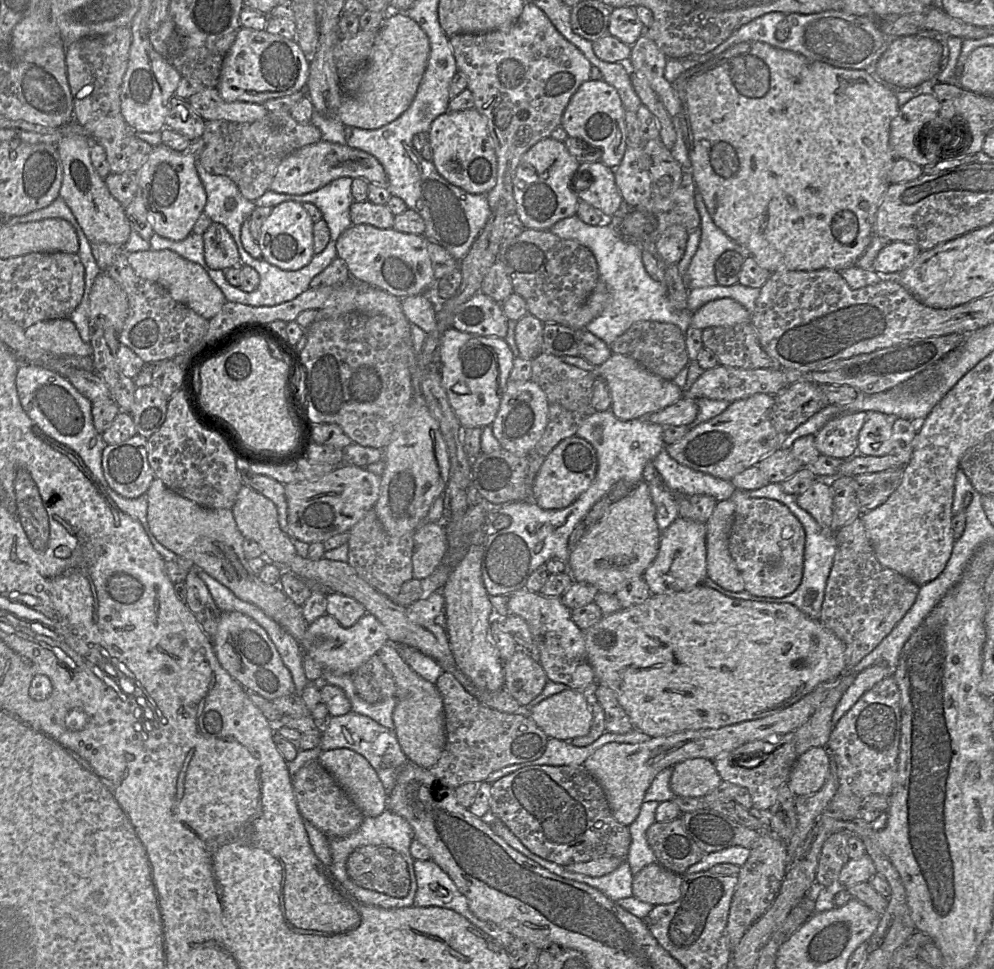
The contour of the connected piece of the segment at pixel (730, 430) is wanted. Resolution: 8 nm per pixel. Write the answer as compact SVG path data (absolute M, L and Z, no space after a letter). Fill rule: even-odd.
M764 393L737 400L713 419L690 426L680 441L666 447L667 451L682 465L730 481L781 447L785 436L779 434L771 422L774 403L774 395Z

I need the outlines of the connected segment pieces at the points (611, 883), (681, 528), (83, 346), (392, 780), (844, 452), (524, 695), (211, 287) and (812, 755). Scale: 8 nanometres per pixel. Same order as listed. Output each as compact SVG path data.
M540 857L543 862L556 866L561 870L562 878L586 884L597 889L608 899L616 902L620 899L629 898L632 894L633 874L629 864L624 861L610 874L601 877L590 877L579 873L568 871L565 867L549 862Z
M680 516L662 531L657 556L643 574L651 594L686 591L704 582L707 577L706 535L706 523Z
M68 318L38 321L25 329L25 335L53 356L92 356L92 348L84 342L74 323Z
M350 711L341 716L329 716L322 727L321 751L348 748L361 754L371 764L381 780L387 796L396 785L402 768L410 761L402 751L394 731L385 728L372 718Z
M861 411L829 420L814 435L819 453L842 460L853 457L858 451L858 435L866 417L867 412Z
M520 648L503 665L504 688L520 706L528 707L548 682L544 669Z
M148 250L128 253L128 262L137 276L163 286L171 297L210 320L227 302L220 288L211 280L206 270L171 250Z
M826 747L811 748L797 760L787 784L796 797L818 792L824 785L830 768L830 753Z

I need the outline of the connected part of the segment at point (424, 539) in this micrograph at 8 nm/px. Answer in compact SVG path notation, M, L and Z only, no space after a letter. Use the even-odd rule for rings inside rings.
M443 521L421 524L414 531L413 578L422 580L430 576L442 563L447 550Z

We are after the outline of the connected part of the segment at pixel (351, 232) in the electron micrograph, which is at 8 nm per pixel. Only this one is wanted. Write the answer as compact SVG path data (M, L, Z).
M352 224L336 242L337 257L343 259L351 278L403 299L422 293L434 296L436 283L424 235L404 233L394 228L380 229L368 224Z

